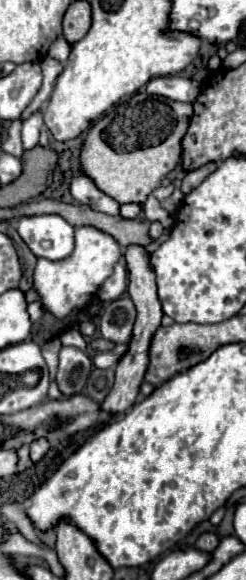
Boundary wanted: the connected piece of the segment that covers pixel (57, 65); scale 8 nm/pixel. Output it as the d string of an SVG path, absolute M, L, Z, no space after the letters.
M45 58L45 60L41 60L41 70L43 70L43 86L41 86L41 90L37 92L37 96L35 96L35 100L29 104L29 108L23 112L23 116L19 118L21 122L27 118L27 116L31 116L35 110L39 110L41 106L43 106L43 102L49 98L49 94L51 94L51 90L53 90L53 86L55 86L55 80L57 80L57 76L61 74L61 70L63 70L63 66L61 66L61 62L57 62L57 60L53 60L53 58Z

